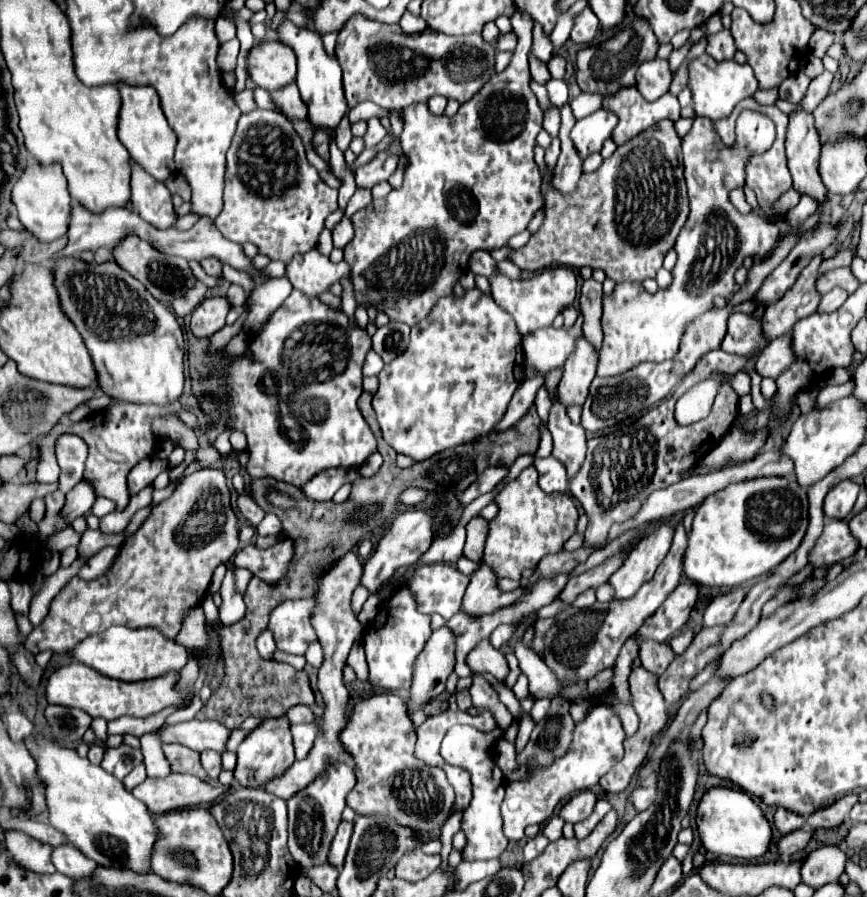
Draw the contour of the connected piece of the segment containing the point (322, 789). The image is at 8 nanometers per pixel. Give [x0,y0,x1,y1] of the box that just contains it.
[286,760,356,868]

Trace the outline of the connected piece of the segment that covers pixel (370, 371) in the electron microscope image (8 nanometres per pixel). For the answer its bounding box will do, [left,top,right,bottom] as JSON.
[364,350,384,376]

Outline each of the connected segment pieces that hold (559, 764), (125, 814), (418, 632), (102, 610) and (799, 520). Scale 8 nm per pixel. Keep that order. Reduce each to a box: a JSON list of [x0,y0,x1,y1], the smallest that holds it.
[[502,704,624,842],[24,734,156,872],[362,586,430,690],[26,468,238,654],[684,476,808,588]]

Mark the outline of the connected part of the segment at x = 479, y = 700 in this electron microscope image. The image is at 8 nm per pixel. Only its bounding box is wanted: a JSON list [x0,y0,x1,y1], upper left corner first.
[470,674,512,728]

